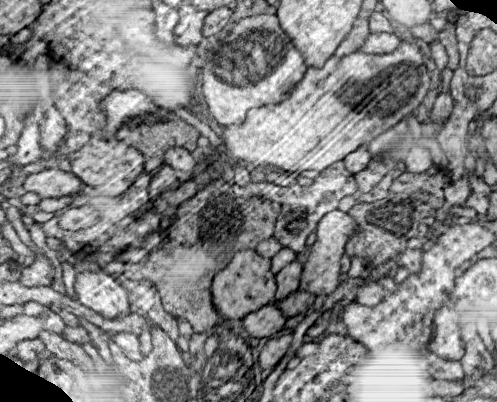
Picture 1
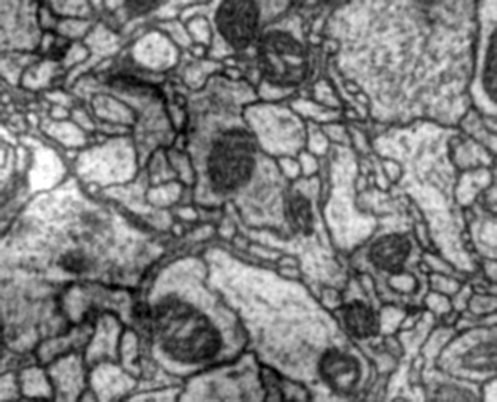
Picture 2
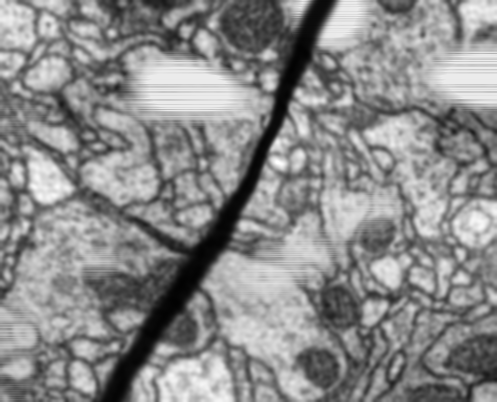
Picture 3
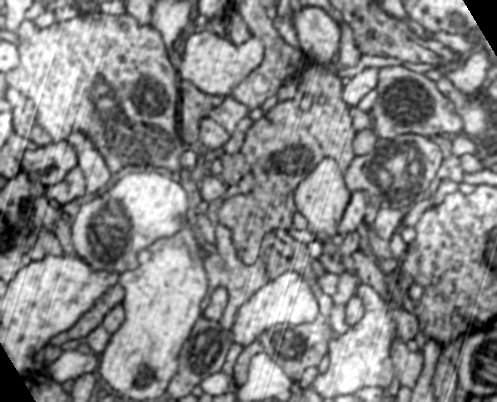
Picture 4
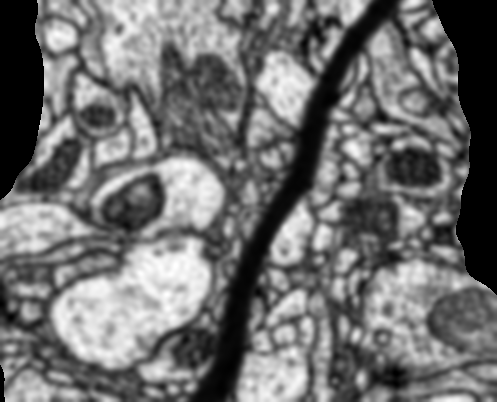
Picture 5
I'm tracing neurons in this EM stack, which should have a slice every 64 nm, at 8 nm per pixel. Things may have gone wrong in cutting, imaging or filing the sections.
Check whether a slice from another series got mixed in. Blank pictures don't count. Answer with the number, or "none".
none

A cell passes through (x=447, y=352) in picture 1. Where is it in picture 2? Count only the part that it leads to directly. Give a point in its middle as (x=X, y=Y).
(x=471, y=183)

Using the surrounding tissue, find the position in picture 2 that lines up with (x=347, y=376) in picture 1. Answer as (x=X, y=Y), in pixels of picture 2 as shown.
(x=406, y=93)

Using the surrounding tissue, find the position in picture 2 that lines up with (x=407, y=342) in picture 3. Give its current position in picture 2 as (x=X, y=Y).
(x=426, y=344)

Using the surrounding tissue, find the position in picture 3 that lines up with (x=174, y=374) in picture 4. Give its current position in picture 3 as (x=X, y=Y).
(x=340, y=343)

